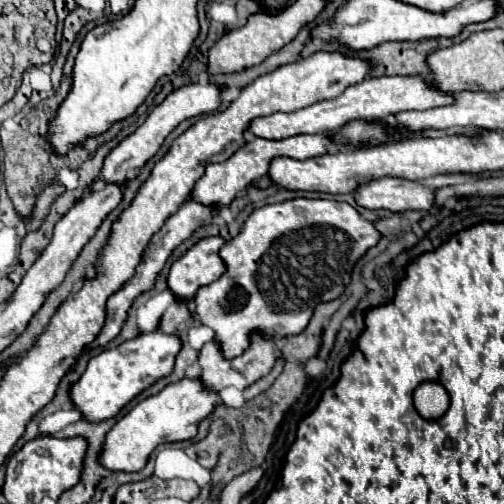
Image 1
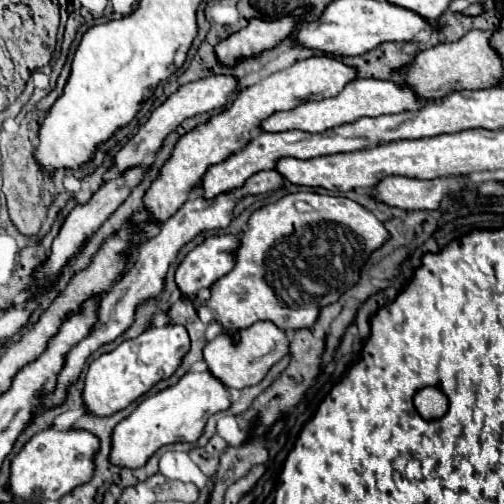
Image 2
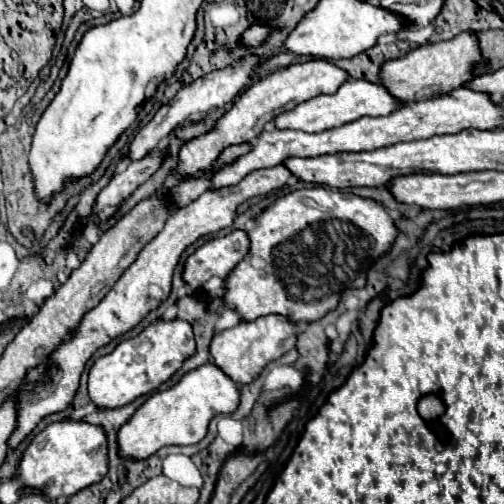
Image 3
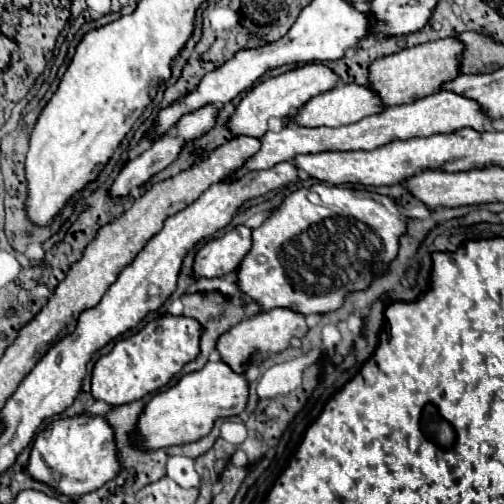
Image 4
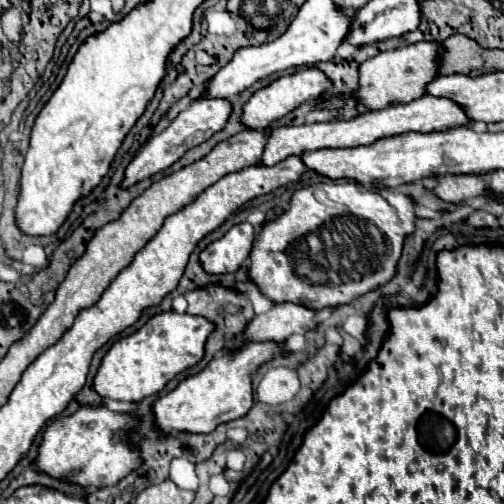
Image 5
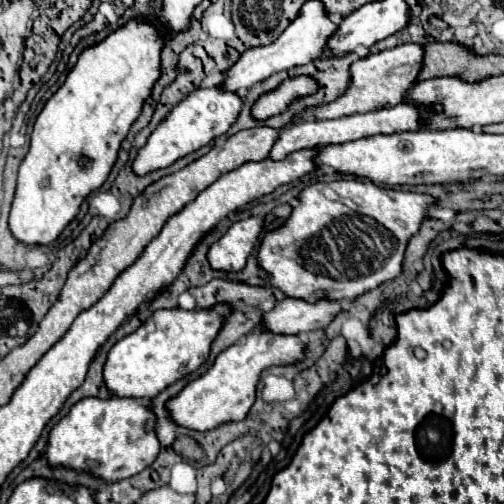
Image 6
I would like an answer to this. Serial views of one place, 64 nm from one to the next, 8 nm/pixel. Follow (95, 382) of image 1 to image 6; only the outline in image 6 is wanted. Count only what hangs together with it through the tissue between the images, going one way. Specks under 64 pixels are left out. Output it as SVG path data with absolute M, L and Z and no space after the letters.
M214 306L210 310L156 310L136 332L116 342L104 364L104 384L112 396L120 398L154 398L172 382L200 368L216 338L228 306Z

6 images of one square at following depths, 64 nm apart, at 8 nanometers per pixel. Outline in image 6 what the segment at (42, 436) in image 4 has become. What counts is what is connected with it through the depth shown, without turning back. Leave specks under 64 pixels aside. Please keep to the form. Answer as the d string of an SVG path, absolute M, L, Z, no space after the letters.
M84 398L50 430L46 460L50 468L72 468L88 472L104 482L120 482L128 476L142 472L154 462L160 452L154 434L154 414L146 404L134 398Z

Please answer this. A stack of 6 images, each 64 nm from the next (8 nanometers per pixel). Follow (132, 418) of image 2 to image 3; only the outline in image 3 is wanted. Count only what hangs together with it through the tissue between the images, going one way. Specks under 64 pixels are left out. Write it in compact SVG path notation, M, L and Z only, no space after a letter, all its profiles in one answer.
M204 364L186 372L180 382L164 392L152 394L118 430L118 454L122 460L146 460L162 446L196 444L206 436L214 414L232 414L238 406L238 386L214 364Z

